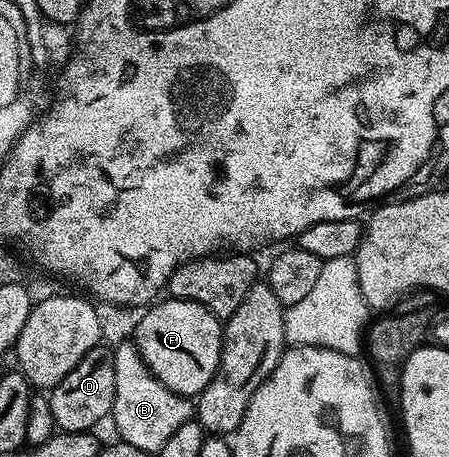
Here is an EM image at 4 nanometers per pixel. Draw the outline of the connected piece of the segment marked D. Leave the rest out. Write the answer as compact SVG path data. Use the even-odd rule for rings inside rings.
M106 346L88 350L71 372L55 388L49 389L48 399L52 406L52 418L63 432L89 432L97 429L102 419L114 411L116 398L116 366L114 353Z

